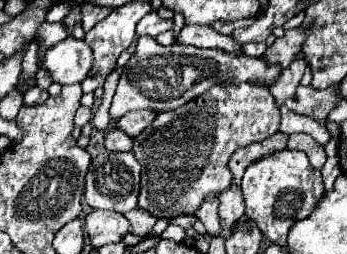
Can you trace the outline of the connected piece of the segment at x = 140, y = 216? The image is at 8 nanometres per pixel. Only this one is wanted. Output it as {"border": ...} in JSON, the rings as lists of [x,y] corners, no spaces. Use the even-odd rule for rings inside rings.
{"border":[[[139,208],[133,210],[133,212],[127,212],[125,218],[131,222],[131,232],[133,232],[135,236],[145,236],[145,234],[149,234],[149,232],[153,230],[155,222],[157,222],[155,216],[151,216],[151,214],[147,214],[145,210],[139,210]]]}

